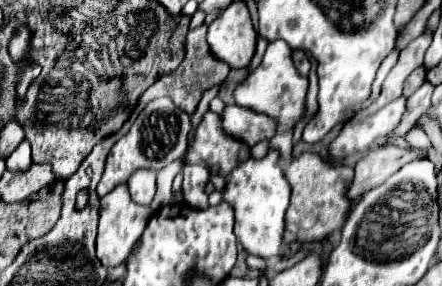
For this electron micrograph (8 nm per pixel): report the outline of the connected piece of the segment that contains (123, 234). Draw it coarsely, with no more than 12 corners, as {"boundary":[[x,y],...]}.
{"boundary":[[125,184],[101,198],[97,258],[127,260],[153,210]]}

